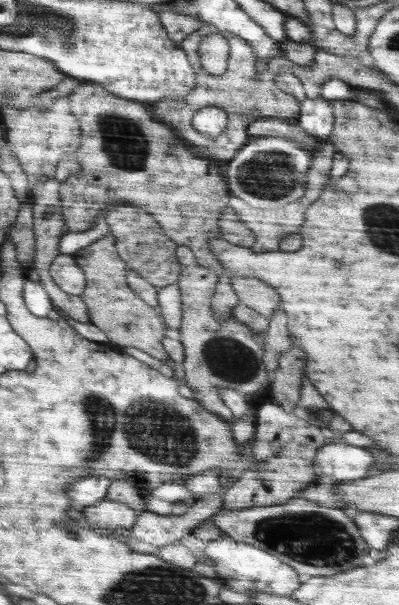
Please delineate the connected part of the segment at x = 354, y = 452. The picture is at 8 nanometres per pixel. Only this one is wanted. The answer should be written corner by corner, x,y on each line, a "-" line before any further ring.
333,442
319,448
313,471
320,481
350,482
367,477
373,462
374,458
364,447

